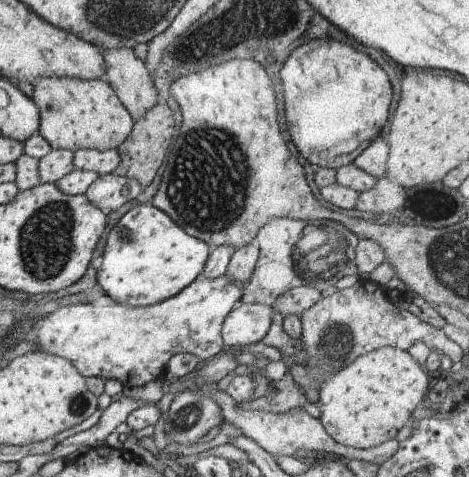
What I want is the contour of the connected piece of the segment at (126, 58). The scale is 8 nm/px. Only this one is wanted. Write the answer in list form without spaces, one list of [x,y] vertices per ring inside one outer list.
[[[131,48],[102,50],[102,56],[106,62],[104,80],[114,89],[134,122],[138,122],[162,101],[145,61]]]

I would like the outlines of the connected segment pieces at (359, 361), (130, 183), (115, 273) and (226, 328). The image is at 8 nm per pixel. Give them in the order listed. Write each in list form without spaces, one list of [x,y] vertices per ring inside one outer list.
[[[381,347],[358,356],[340,369],[330,369],[319,384],[321,416],[318,420],[336,443],[358,450],[378,447],[394,439],[399,429],[411,423],[411,414],[423,402],[424,394],[427,394],[432,383],[431,374],[408,351],[397,347]]]
[[[114,173],[99,176],[86,189],[86,198],[101,211],[113,211],[134,200],[142,192],[137,180]]]
[[[152,203],[138,204],[128,210],[110,230],[104,252],[97,262],[96,280],[104,292],[118,304],[145,307],[172,298],[201,276],[213,248],[190,236],[163,210]]]
[[[239,303],[224,319],[220,335],[228,349],[262,341],[272,325],[273,307]]]

